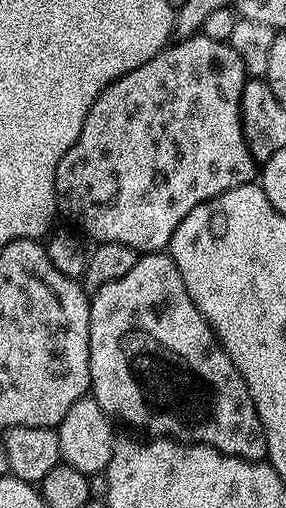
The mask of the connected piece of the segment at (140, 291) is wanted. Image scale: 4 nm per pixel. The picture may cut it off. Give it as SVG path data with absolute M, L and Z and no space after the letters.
M168 253L141 254L135 268L127 272L127 276L119 276L119 280L111 280L96 290L89 300L89 389L91 396L108 414L110 419L122 422L133 430L142 430L142 435L153 438L172 438L179 442L197 442L201 446L213 446L219 452L242 458L248 462L262 461L267 455L267 436L263 424L259 420L259 412L251 400L251 392L243 380L243 376L235 368L235 364L227 356L227 352L219 344L215 332L207 324L205 317L195 308L191 296L187 296L187 284L183 284L183 276L179 276L179 268L173 263Z

